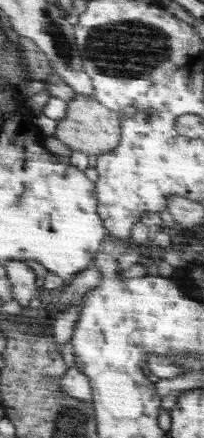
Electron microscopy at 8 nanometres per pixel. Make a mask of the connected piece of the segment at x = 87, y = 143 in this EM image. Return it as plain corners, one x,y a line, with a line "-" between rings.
77,95
67,102
65,117
57,121
57,129
53,136
68,145
74,151
82,151
87,155
101,155
119,145
121,139
121,117
119,112
111,111
93,97

